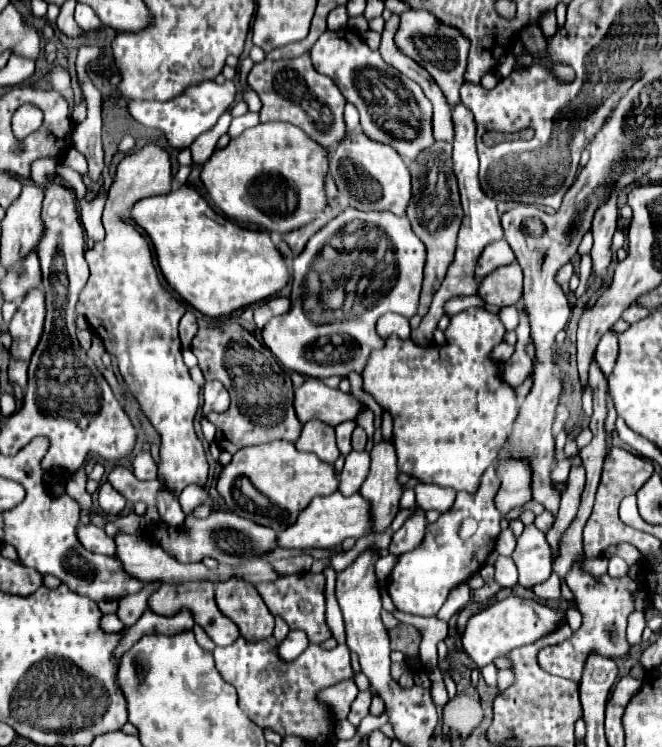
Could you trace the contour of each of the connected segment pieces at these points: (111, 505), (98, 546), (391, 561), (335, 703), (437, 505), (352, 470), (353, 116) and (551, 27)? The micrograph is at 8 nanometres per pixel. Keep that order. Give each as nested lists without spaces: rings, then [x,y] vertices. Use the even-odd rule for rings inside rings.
[[[104,482],[100,486],[100,490],[98,490],[98,502],[100,502],[100,508],[106,514],[112,514],[112,516],[120,514],[124,510],[124,506],[126,506],[124,496],[120,496],[120,492],[116,492],[112,488],[112,484],[108,484],[108,482]]]
[[[94,524],[90,526],[78,526],[78,540],[82,542],[82,546],[96,554],[104,554],[104,556],[116,556],[116,542],[106,536],[104,530],[96,528]]]
[[[386,554],[386,556],[382,556],[376,562],[376,574],[378,574],[380,584],[386,584],[388,582],[388,572],[392,572],[392,566],[396,566],[396,560],[398,560],[398,556]]]
[[[342,680],[332,688],[324,688],[324,692],[320,692],[320,700],[324,700],[328,708],[332,708],[332,716],[336,716],[336,720],[344,720],[350,712],[350,704],[354,702],[356,694],[356,684],[352,680]]]
[[[418,484],[414,492],[416,492],[416,502],[424,510],[446,512],[454,504],[454,498],[456,498],[456,492],[452,488],[440,488],[432,484]]]
[[[352,450],[346,456],[346,464],[344,464],[344,470],[340,474],[340,486],[338,486],[342,496],[352,496],[360,490],[366,474],[368,474],[368,466],[370,466],[368,452],[354,452]]]
[[[350,102],[344,108],[344,122],[348,130],[358,130],[358,110]]]
[[[548,12],[542,16],[540,27],[545,37],[554,35],[557,31],[557,21],[555,12]]]

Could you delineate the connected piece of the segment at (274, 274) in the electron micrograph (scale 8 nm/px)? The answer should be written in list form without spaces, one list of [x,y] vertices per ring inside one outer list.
[[[184,184],[178,190],[154,198],[144,198],[130,208],[128,214],[152,240],[158,268],[168,282],[168,286],[192,308],[204,316],[224,316],[232,314],[248,304],[266,300],[280,292],[288,284],[288,266],[282,254],[274,248],[270,234],[260,230],[242,228],[224,216],[216,214],[208,202],[190,186]]]

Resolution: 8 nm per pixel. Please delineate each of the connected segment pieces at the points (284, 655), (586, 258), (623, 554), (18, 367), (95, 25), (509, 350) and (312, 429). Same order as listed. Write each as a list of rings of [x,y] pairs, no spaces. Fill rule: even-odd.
[[[292,630],[292,632],[286,636],[286,640],[280,644],[278,652],[280,652],[280,658],[282,658],[284,662],[292,662],[292,660],[296,660],[306,648],[308,648],[308,638],[304,636],[304,632]]]
[[[585,254],[581,256],[579,262],[579,276],[580,276],[580,283],[578,288],[576,288],[576,296],[580,298],[584,292],[586,292],[588,279],[592,269],[592,260],[590,254]]]
[[[618,544],[616,548],[608,548],[608,552],[604,552],[606,560],[614,558],[614,556],[624,558],[628,566],[638,566],[638,562],[640,562],[640,552],[632,544]]]
[[[10,360],[10,364],[8,364],[8,378],[10,378],[12,384],[26,386],[28,362],[26,360]]]
[[[76,4],[76,14],[74,16],[76,16],[76,22],[78,22],[78,26],[82,30],[86,30],[86,32],[100,30],[100,20],[98,20],[98,16],[88,6]]]
[[[503,340],[490,353],[490,358],[499,362],[507,361],[514,353],[515,347],[508,347],[508,343]]]
[[[312,420],[302,426],[302,434],[294,444],[300,452],[312,452],[326,464],[334,464],[340,456],[336,448],[336,438],[334,438],[334,428],[320,422]]]

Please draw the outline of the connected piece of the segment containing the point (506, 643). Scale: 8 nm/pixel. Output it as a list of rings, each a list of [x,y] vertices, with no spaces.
[[[510,596],[510,598],[504,598],[488,608],[484,608],[482,612],[474,614],[468,620],[468,624],[462,632],[462,648],[472,658],[472,662],[478,668],[482,668],[482,666],[490,664],[494,658],[504,656],[518,646],[526,646],[526,644],[536,642],[538,638],[546,636],[548,632],[552,632],[558,626],[558,622],[564,616],[566,614],[562,610],[548,608],[546,604],[540,604],[536,600]]]

